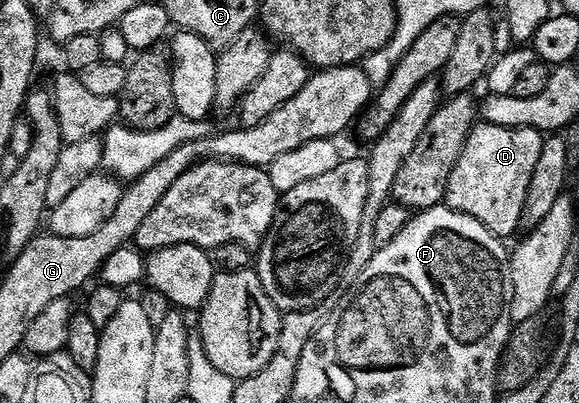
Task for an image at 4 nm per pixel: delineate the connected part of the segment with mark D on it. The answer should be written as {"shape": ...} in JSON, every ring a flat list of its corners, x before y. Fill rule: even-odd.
{"shape":[[485,122,473,128,448,183,447,207,482,222,486,230,501,238,521,231,531,179,536,176,545,143,545,133,532,128,508,129]]}

